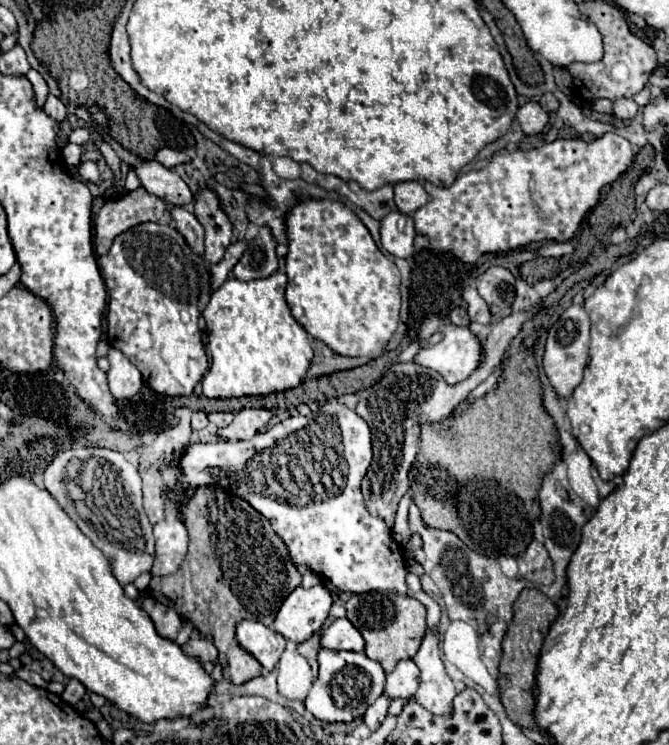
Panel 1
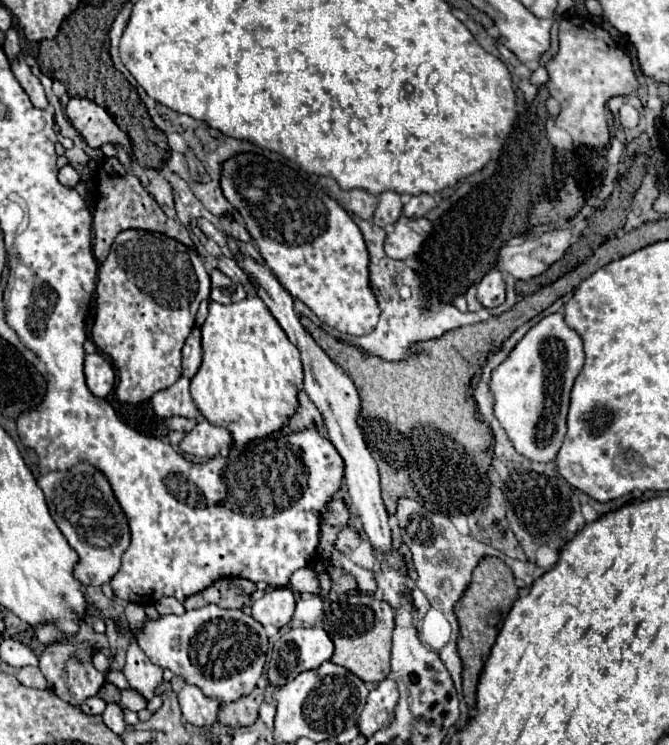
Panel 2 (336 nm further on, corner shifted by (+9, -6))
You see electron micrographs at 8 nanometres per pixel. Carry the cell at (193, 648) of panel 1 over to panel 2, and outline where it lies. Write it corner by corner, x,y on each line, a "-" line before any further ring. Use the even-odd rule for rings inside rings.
184,685
184,689
178,693
178,701
182,707
182,717
194,727
210,727
216,723
220,703
204,697
204,693
200,693
200,689
194,685

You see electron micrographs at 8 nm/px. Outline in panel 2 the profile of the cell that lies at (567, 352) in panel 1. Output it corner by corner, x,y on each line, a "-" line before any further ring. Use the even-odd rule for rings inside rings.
552,313
540,319
508,357
492,369
490,393
494,397
494,415
520,455
540,463
556,459
566,435
570,391
582,365
582,337
566,325
562,313

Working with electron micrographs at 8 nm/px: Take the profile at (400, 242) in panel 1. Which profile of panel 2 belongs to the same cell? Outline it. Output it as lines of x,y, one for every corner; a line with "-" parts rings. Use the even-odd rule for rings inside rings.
402,215
394,223
392,233
386,237
386,243
384,243
386,255
392,259
410,259
416,253
420,253
422,243
430,233
432,233
432,223
426,217
412,221
-
414,223
416,223
416,229
412,229

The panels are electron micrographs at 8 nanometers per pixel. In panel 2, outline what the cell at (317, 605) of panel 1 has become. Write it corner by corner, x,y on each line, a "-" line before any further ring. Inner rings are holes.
290,587
280,589
268,589
262,599
252,603
252,617
262,625
274,625
276,629
282,629
290,623
294,615
296,597

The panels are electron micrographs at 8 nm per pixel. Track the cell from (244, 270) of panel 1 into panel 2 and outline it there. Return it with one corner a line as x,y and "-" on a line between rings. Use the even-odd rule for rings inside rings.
214,269
210,273
210,279
212,279
212,291
210,291
210,301
216,301
216,303
236,303
236,301
242,301
246,297
246,291
240,289
240,285
236,285
230,277
226,277
222,271

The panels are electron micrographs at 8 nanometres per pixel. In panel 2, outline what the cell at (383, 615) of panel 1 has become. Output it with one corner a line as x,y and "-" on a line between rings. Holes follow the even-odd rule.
356,593
340,601
332,601
330,609
324,613
324,631
334,643
332,663
346,667
364,683
380,683
384,677
388,677
392,651
392,617
392,607
368,593

